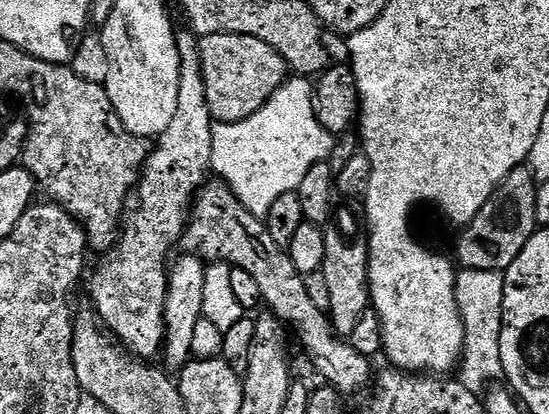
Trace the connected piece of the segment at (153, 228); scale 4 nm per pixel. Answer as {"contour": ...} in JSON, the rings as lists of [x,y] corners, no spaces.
{"contour":[[[180,31],[176,34],[176,46],[180,56],[178,111],[174,111],[174,119],[170,119],[170,127],[166,127],[166,131],[160,134],[154,148],[149,152],[148,162],[140,171],[140,179],[134,195],[129,196],[124,204],[124,216],[116,243],[103,254],[104,262],[97,267],[96,274],[92,277],[91,308],[105,330],[133,357],[141,359],[156,359],[161,356],[164,347],[164,308],[170,258],[173,256],[172,248],[181,244],[192,202],[205,182],[209,180],[212,167],[214,122],[210,107],[206,103],[206,87],[202,79],[200,38],[191,31]]]}

